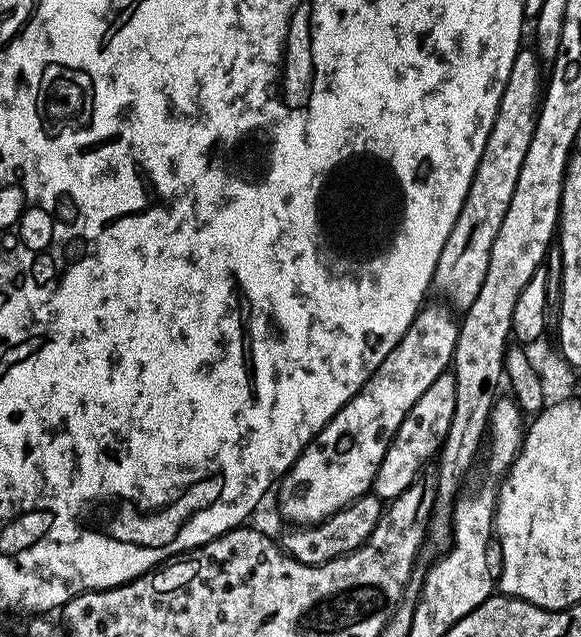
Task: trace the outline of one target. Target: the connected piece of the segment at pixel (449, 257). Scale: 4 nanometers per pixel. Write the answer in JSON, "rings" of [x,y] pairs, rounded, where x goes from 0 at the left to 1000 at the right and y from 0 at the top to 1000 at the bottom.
{"rings":[[[914,78],[895,80],[893,89],[883,97],[883,110],[876,110],[876,129],[862,154],[859,177],[849,192],[849,204],[818,268],[811,297],[766,380],[766,392],[759,392],[745,452],[747,457],[764,458],[771,465],[768,469],[785,485],[802,487],[811,482],[830,444],[835,443],[843,394],[849,392],[849,380],[862,358],[864,344],[876,330],[878,314],[890,295],[892,273],[917,217],[921,190],[929,179],[931,152],[938,140],[938,107],[935,113],[933,105],[936,102],[928,88]]]}

